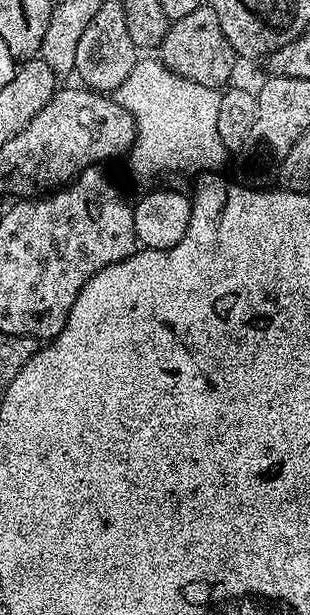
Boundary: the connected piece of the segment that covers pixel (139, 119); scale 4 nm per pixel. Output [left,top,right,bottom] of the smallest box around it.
[114,59,226,182]

